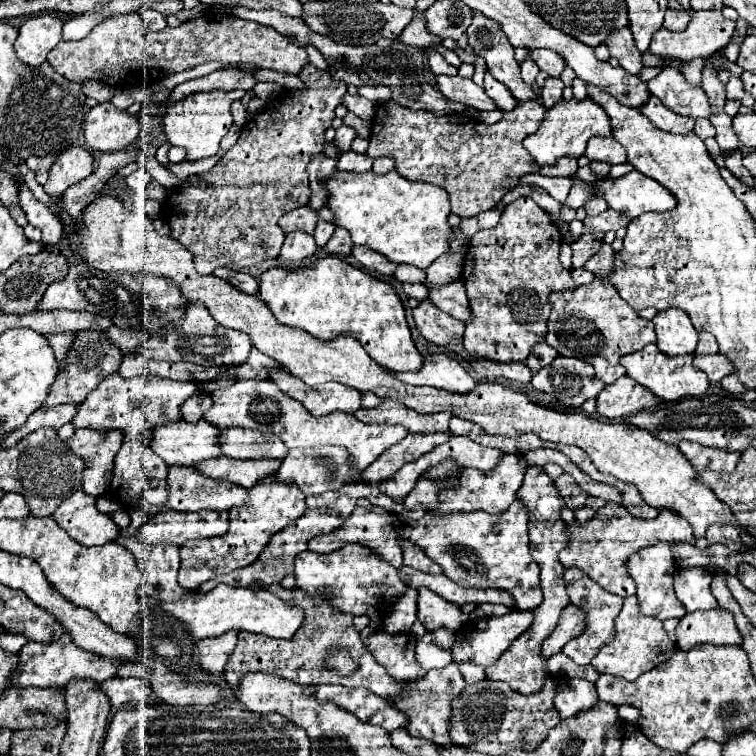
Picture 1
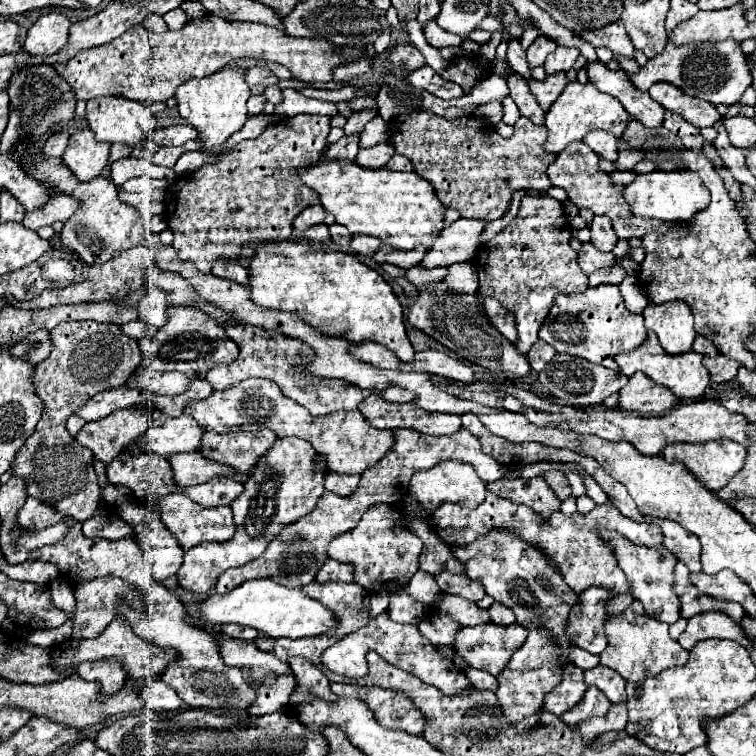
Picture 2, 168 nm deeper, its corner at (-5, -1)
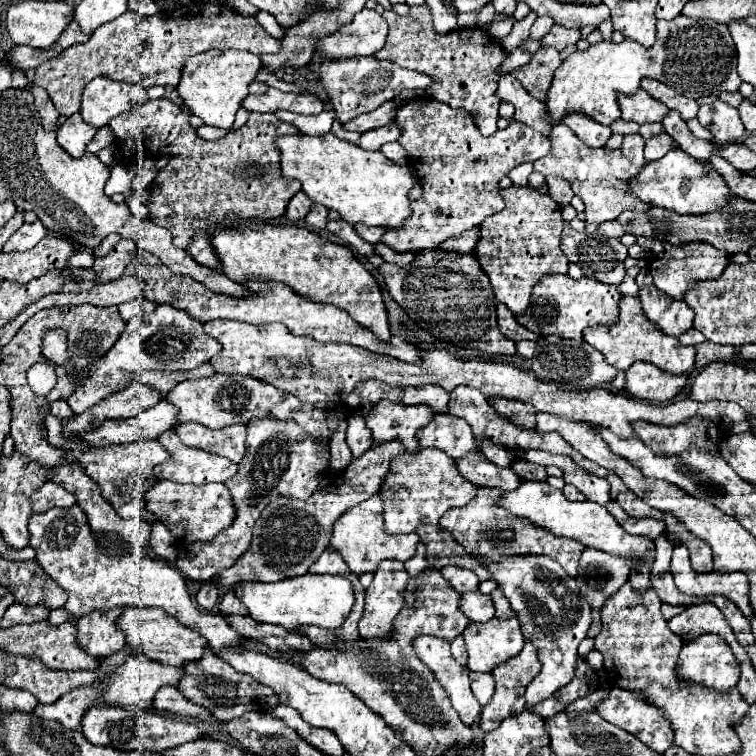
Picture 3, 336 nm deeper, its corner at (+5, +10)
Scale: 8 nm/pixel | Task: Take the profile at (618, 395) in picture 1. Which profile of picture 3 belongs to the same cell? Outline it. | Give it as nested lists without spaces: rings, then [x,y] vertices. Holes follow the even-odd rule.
[[[636,361],[626,371],[626,393],[630,397],[642,401],[670,401],[676,393],[686,385],[686,375],[672,375],[656,369],[656,365],[648,365],[644,361]]]

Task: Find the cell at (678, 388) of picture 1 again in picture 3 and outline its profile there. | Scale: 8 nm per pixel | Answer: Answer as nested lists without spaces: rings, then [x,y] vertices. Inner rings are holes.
[[[622,297],[620,299],[620,321],[612,327],[600,325],[600,327],[586,329],[584,339],[594,349],[598,349],[610,365],[614,365],[620,371],[626,371],[634,361],[652,363],[658,369],[672,373],[672,375],[688,373],[694,369],[694,347],[682,345],[676,337],[666,337],[656,325],[652,325],[644,317],[638,297]]]

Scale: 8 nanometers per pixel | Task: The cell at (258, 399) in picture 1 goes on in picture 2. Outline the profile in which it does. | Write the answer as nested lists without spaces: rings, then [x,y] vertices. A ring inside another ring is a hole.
[[[250,378],[236,386],[230,386],[222,392],[212,392],[212,396],[204,400],[194,400],[184,408],[184,414],[192,416],[204,432],[236,432],[236,430],[254,430],[254,428],[270,428],[276,436],[296,436],[308,440],[318,454],[326,458],[326,464],[334,468],[338,474],[362,474],[366,468],[374,466],[392,446],[394,436],[390,432],[378,432],[366,424],[366,418],[358,410],[338,410],[328,416],[312,416],[286,398],[280,388],[272,380]]]

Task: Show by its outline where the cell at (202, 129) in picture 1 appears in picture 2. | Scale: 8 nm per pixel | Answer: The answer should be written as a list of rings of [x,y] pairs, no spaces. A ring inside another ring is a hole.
[[[224,66],[216,74],[206,78],[192,78],[186,84],[180,84],[180,88],[176,90],[178,112],[188,124],[198,128],[198,138],[204,142],[204,148],[212,148],[226,142],[234,132],[242,130],[242,126],[246,124],[246,100],[250,98],[250,88],[244,76],[246,68]]]

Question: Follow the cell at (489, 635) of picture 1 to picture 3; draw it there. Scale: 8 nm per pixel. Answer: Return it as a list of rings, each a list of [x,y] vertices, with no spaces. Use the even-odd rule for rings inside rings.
[[[516,617],[490,619],[488,623],[470,623],[464,633],[468,651],[468,669],[488,673],[500,661],[520,653],[524,637]]]

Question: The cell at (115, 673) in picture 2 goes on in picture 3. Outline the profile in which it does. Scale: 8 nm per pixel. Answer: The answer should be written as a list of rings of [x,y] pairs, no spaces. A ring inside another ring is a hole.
[[[114,607],[108,613],[90,613],[86,617],[82,617],[76,623],[78,629],[78,645],[80,649],[84,649],[88,655],[92,657],[108,657],[112,653],[118,653],[126,641],[124,641],[124,633],[120,633],[120,629],[116,627],[116,617],[118,617],[120,609]]]

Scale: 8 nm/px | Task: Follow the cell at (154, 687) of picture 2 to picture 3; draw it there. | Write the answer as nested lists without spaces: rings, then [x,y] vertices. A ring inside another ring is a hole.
[[[164,685],[164,689],[158,689],[158,693],[154,697],[154,707],[172,711],[172,713],[178,713],[184,717],[200,717],[200,719],[212,721],[212,715],[204,707],[182,697],[178,687],[174,687],[174,685]]]

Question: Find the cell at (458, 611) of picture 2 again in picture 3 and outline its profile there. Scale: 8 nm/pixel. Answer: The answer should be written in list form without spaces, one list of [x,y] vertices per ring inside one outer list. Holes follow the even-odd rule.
[[[478,591],[464,593],[460,597],[460,611],[466,613],[466,617],[476,623],[486,623],[494,617],[494,605],[490,595],[482,595]]]

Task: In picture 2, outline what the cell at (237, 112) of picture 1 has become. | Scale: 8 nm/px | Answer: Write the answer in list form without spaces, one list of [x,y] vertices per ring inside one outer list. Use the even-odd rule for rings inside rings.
[[[264,94],[252,96],[252,98],[248,100],[248,114],[250,114],[250,116],[260,114],[260,112],[264,110],[264,104],[266,104],[266,96],[264,96]]]

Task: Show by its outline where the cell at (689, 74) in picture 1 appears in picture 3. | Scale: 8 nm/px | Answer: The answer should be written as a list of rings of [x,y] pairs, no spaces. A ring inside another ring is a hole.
[[[680,15],[672,21],[658,21],[656,29],[656,43],[648,49],[632,39],[624,39],[620,45],[602,41],[590,45],[586,51],[570,55],[556,69],[548,89],[546,111],[552,125],[560,123],[568,113],[584,113],[602,125],[610,125],[620,119],[616,95],[636,93],[642,77],[658,79],[690,99],[720,95],[722,91],[738,91],[742,79],[736,71],[736,49],[726,25],[714,21],[708,25],[708,21]]]

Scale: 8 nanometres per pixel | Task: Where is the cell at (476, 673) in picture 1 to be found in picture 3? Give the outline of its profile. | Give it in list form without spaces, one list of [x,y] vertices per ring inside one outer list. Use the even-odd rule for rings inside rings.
[[[470,673],[472,693],[480,705],[486,705],[494,693],[494,677],[490,673]]]

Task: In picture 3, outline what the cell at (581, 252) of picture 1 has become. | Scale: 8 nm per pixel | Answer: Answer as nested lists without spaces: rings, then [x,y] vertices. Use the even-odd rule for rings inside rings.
[[[566,229],[561,234],[560,247],[570,263],[580,265],[586,277],[592,277],[610,285],[622,283],[626,275],[626,269],[622,263],[628,253],[618,239],[608,239],[598,231],[578,233],[578,231]]]

